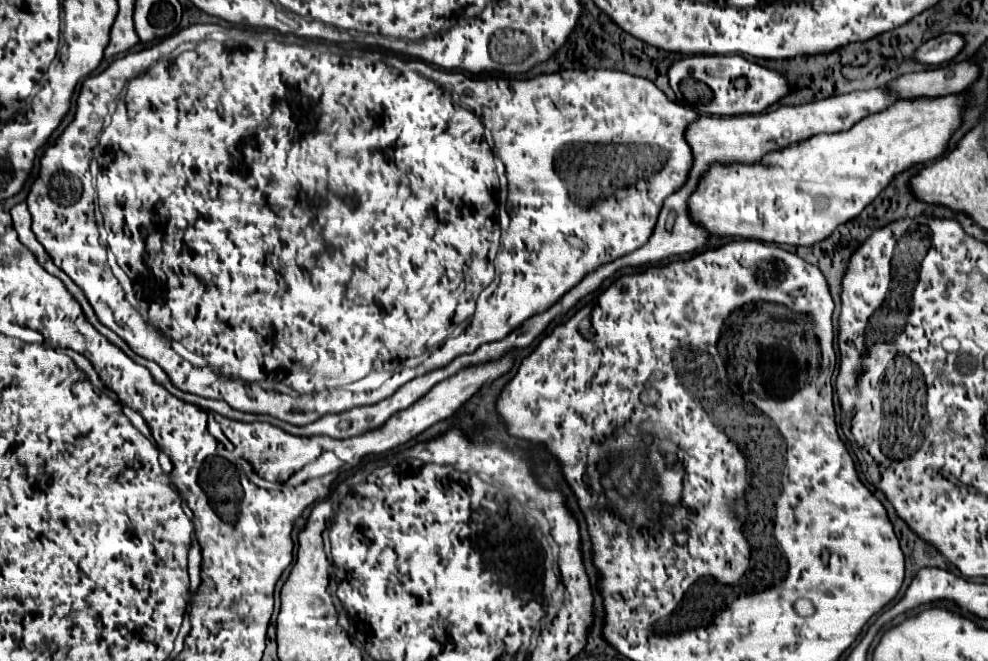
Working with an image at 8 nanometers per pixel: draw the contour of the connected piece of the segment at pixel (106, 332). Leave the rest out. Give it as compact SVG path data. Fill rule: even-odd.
M21 202L21 204L17 204L17 206L13 206L11 208L11 216L13 216L13 226L15 226L15 230L17 230L17 234L19 234L19 240L35 254L35 258L37 258L37 262L49 272L49 274L53 274L53 276L57 276L63 284L65 284L65 288L77 298L77 302L81 304L81 308L83 308L83 312L85 312L85 316L87 316L87 320L105 336L105 338L109 338L115 346L119 346L123 352L127 352L129 350L129 346L125 344L125 340L121 340L115 332L111 332L107 326L103 326L99 320L97 320L97 316L95 316L95 312L93 312L93 308L89 306L89 302L83 298L83 294L81 294L81 290L73 284L73 280L65 274L65 272L61 272L55 264L53 264L53 260L49 258L49 254L45 252L45 248L37 242L37 238L35 238L35 234L33 234L33 230L31 230L31 214L29 214L29 210L27 210L27 204L25 202Z

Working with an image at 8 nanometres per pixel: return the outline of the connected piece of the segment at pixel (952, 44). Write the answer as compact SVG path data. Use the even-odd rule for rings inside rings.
M941 34L921 44L913 52L913 60L925 66L941 66L943 62L953 60L961 52L963 44L963 38L957 34Z

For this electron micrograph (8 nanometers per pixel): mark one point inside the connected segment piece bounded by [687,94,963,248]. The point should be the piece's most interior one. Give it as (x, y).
(798, 195)

